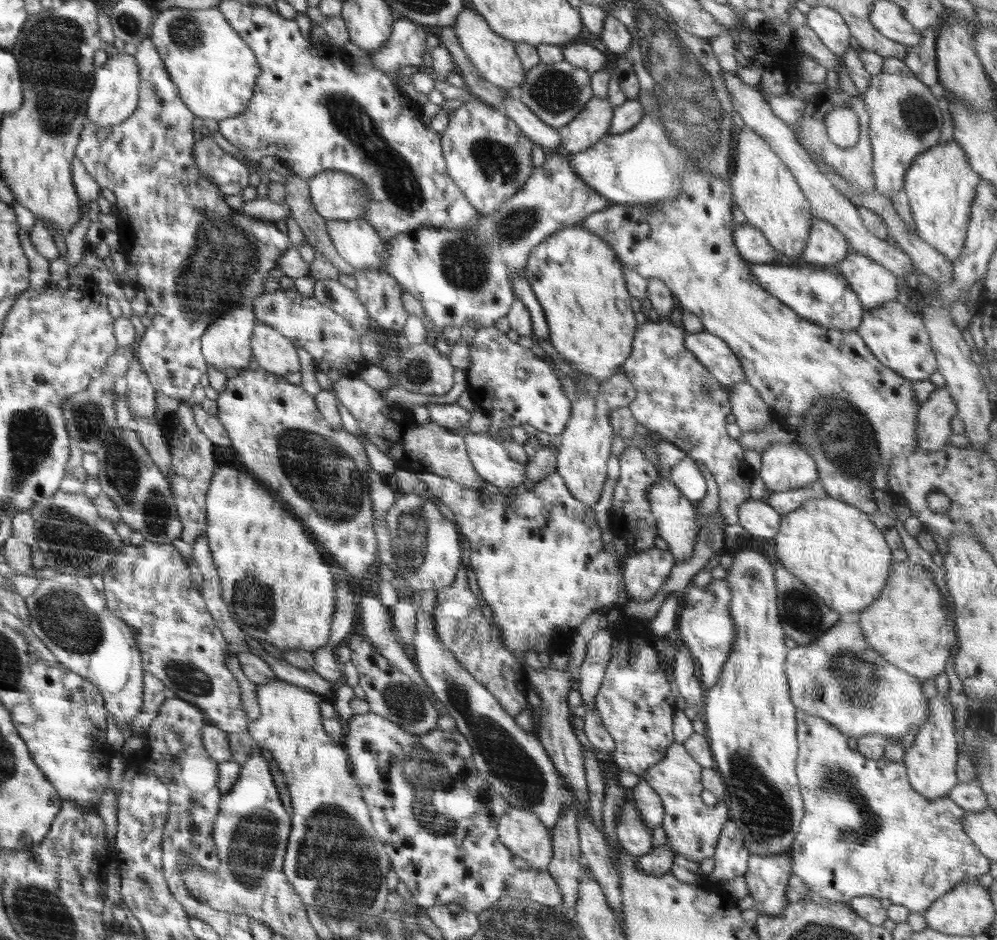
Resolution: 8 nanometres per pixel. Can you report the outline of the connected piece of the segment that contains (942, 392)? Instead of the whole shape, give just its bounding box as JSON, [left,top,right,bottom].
[915,388,958,452]

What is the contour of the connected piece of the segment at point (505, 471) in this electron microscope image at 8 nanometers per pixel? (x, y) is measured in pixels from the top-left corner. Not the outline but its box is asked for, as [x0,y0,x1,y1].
[464,433,526,490]

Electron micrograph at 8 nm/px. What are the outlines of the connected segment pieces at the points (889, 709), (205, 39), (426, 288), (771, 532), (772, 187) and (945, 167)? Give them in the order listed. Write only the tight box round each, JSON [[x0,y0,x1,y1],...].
[[784,620,928,740],[150,7,260,121],[326,156,612,330],[738,499,781,541],[729,125,814,263],[902,140,979,261]]

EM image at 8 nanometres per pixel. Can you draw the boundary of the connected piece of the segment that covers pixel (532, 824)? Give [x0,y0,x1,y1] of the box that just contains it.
[497,805,554,868]

